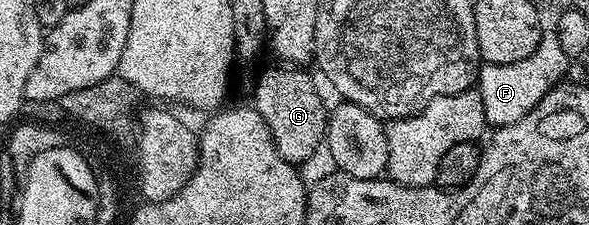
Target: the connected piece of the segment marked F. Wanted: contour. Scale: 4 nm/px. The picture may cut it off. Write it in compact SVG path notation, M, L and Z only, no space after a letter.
M549 30L542 35L539 46L523 62L511 62L510 64L486 64L482 63L477 70L477 82L475 91L483 98L483 114L486 125L494 129L503 126L511 126L519 122L544 96L556 88L566 79L565 71L571 64L571 57L563 54L563 45L559 42L556 31Z

